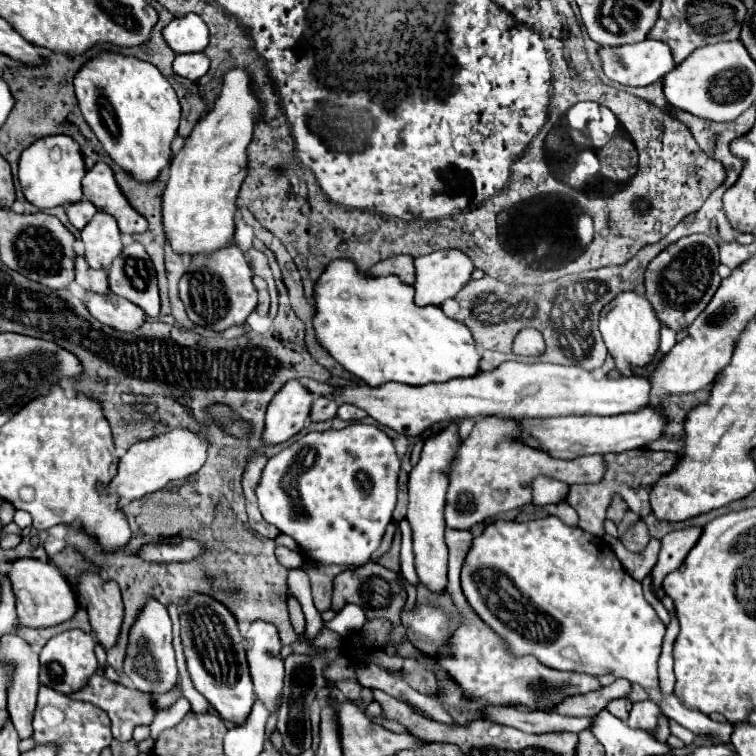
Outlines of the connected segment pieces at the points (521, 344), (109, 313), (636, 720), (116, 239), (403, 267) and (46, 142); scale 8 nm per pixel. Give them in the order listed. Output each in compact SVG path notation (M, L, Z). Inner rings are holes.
M524 328L514 338L512 352L520 356L540 356L544 352L544 338L536 328Z
M86 292L84 304L96 320L100 320L102 324L112 326L120 332L128 332L128 334L136 332L148 318L144 314L144 310L140 310L140 306L136 306L116 294L102 296L102 294L94 294L94 292Z
M652 700L634 702L634 712L628 718L628 726L640 728L640 730L652 730L658 724L660 710L656 710L656 704Z
M96 212L96 216L80 232L80 240L86 246L86 262L92 268L108 270L116 254L120 254L124 248L120 236L122 234L116 226L116 218L106 212Z
M392 256L384 262L378 262L376 266L372 266L368 270L370 276L388 276L388 274L396 274L402 278L402 282L412 284L416 280L416 270L414 270L414 258L408 256Z
M58 134L58 136L40 138L22 152L18 180L20 180L26 200L32 202L34 206L46 210L46 208L78 202L82 198L80 182L82 182L84 174L86 174L86 166L84 166L84 158L80 154L78 142L72 140L70 136Z

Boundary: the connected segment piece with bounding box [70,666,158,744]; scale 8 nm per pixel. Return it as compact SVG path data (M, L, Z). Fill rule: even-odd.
M107 666L105 668L104 676L94 674L88 680L88 684L82 690L78 690L76 694L72 694L70 698L78 698L78 700L84 700L84 702L90 702L90 704L102 708L112 720L112 734L114 734L116 740L130 742L132 740L132 732L134 732L134 742L136 744L144 742L150 736L148 724L152 724L152 720L154 720L154 716L158 712L158 708L154 706L154 696L152 694L144 694L144 692L140 692L136 688L128 688L128 686L116 684L116 682L121 683L121 678L112 667ZM104 676L107 678L104 678ZM142 724L146 724L146 726L142 726ZM136 726L140 726L140 728L136 728Z

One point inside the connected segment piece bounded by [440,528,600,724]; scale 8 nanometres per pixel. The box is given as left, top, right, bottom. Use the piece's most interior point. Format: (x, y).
(489, 672)

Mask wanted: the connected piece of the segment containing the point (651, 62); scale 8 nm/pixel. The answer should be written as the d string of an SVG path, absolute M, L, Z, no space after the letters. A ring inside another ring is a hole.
M644 40L630 46L600 46L598 44L598 56L602 60L604 74L624 86L648 86L656 80L660 80L664 74L668 74L676 64L672 60L670 48L664 42L658 40Z

